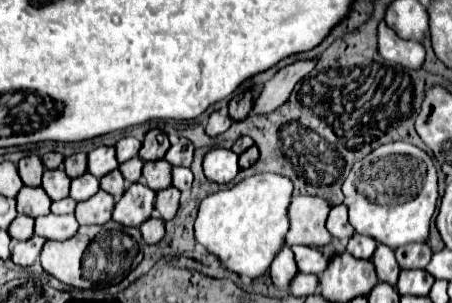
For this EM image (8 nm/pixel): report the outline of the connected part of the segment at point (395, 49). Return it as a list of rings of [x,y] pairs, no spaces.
[[[385,23],[379,25],[379,55],[407,69],[421,69],[425,63],[425,47],[421,43],[403,41]]]

